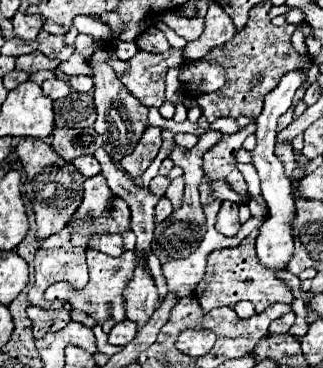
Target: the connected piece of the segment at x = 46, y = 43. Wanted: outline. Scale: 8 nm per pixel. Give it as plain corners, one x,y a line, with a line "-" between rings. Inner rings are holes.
41,31
37,35
37,43
39,43
39,51
43,55
47,55
49,59
67,61
71,57
71,53
75,51
75,45
65,45
63,35
51,35
47,31

